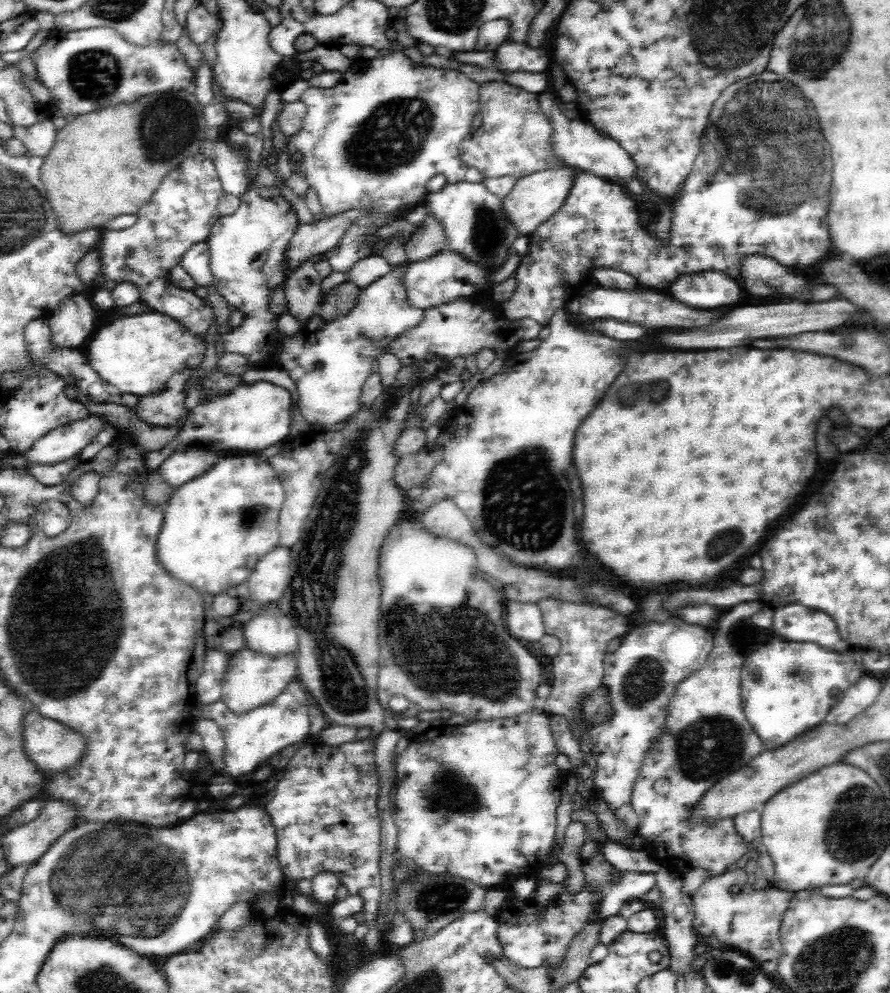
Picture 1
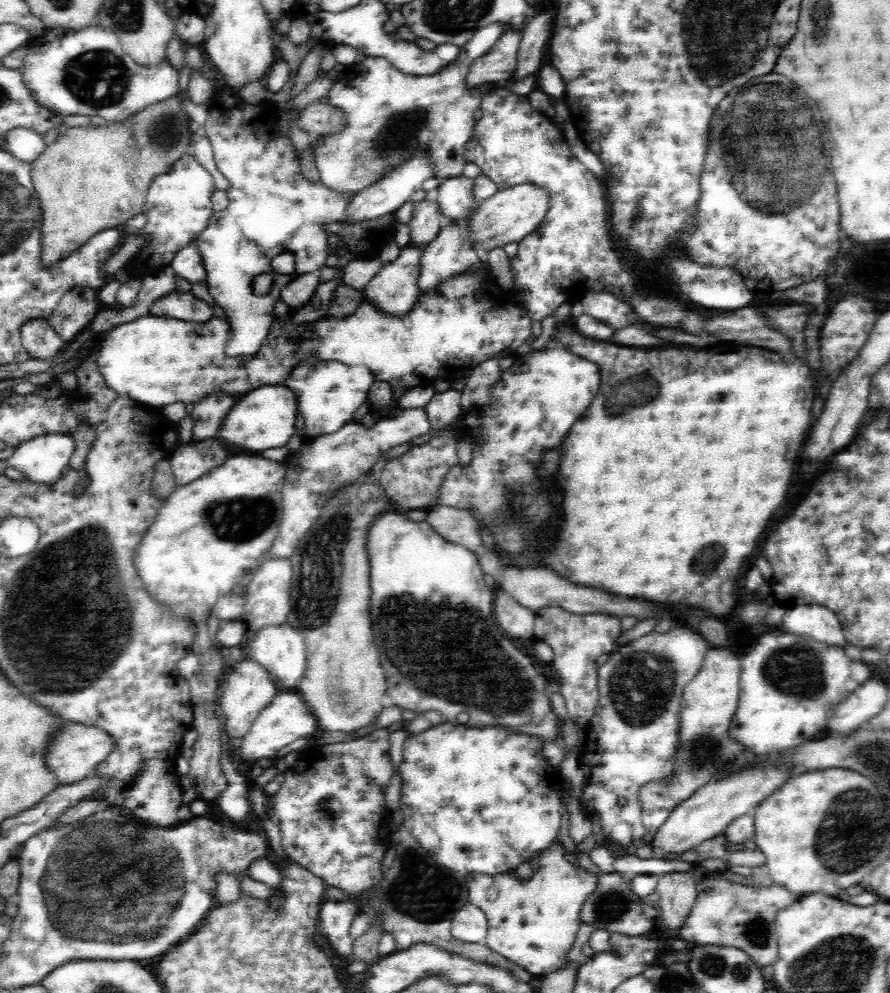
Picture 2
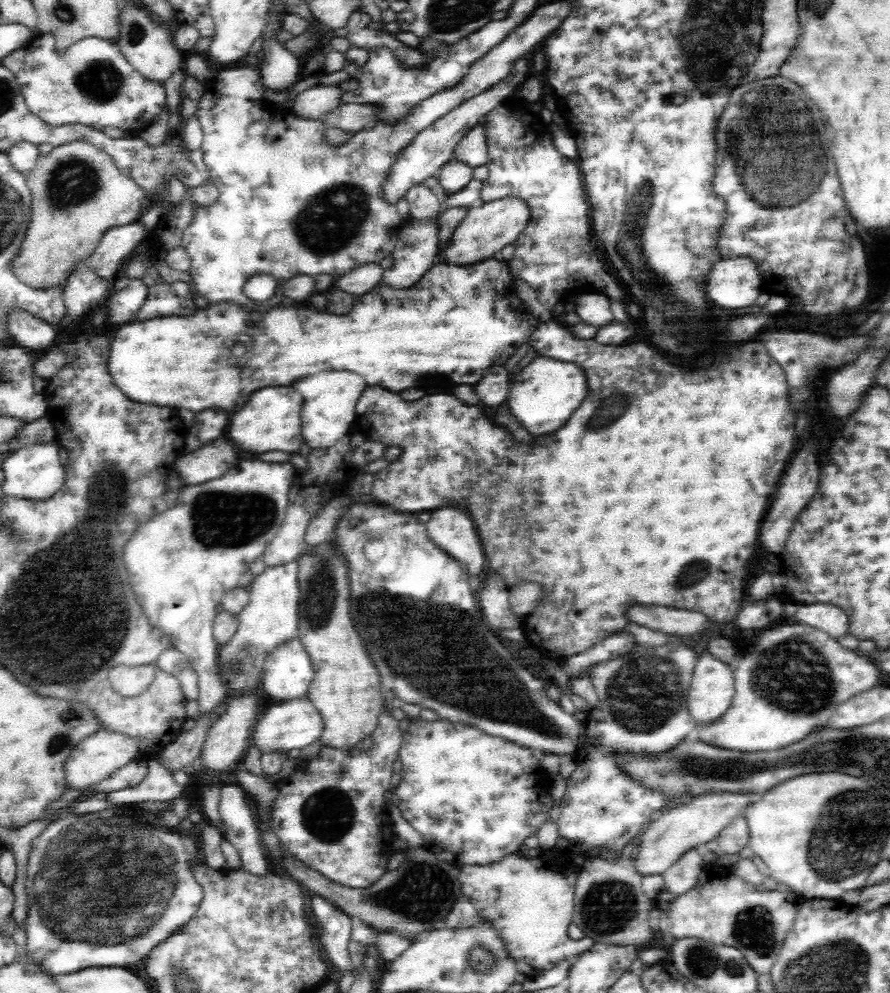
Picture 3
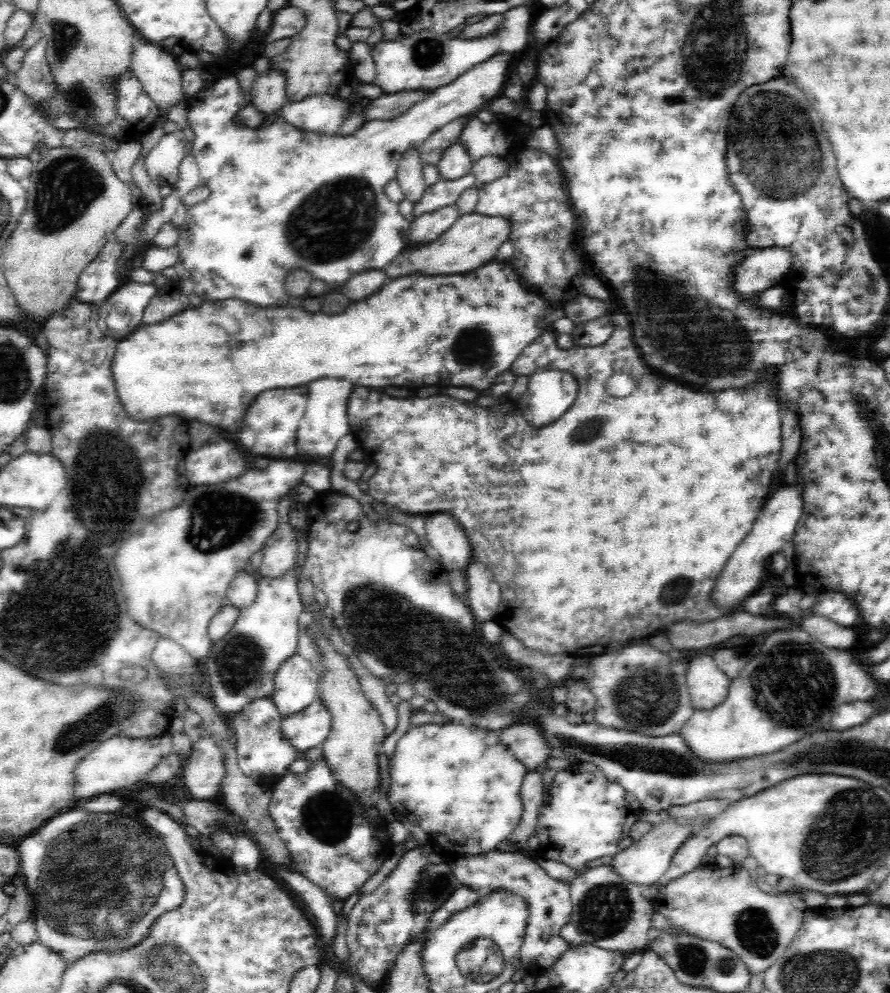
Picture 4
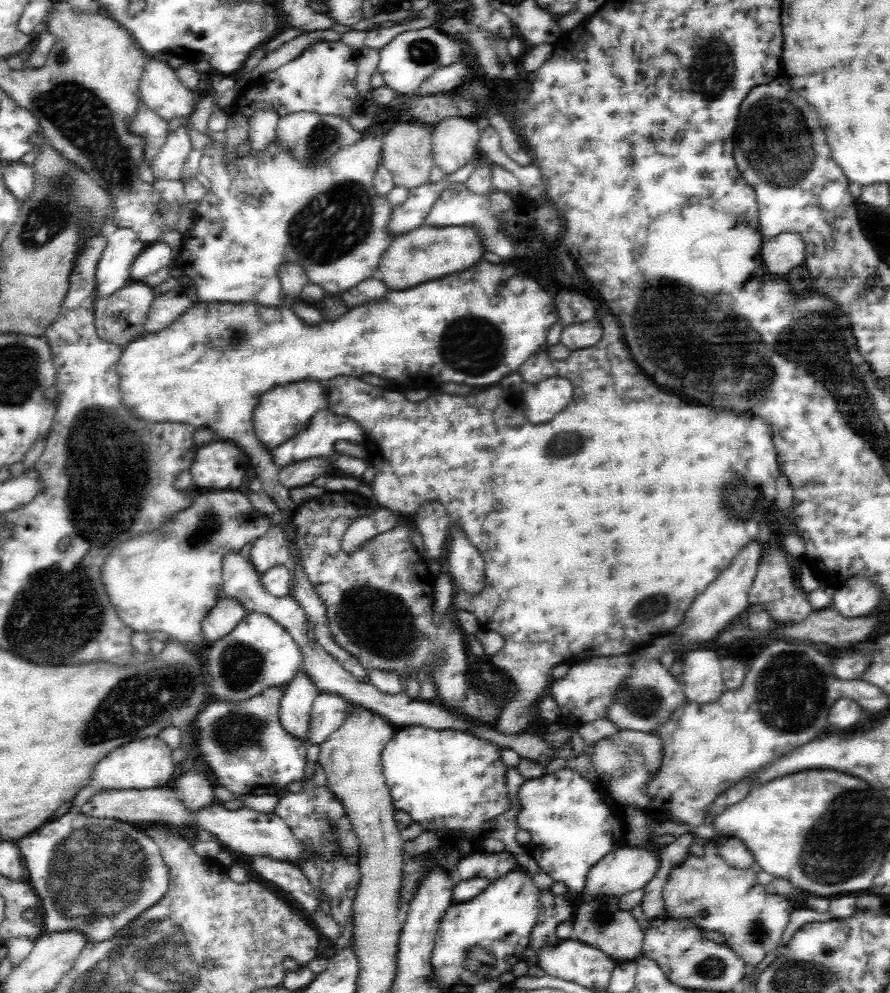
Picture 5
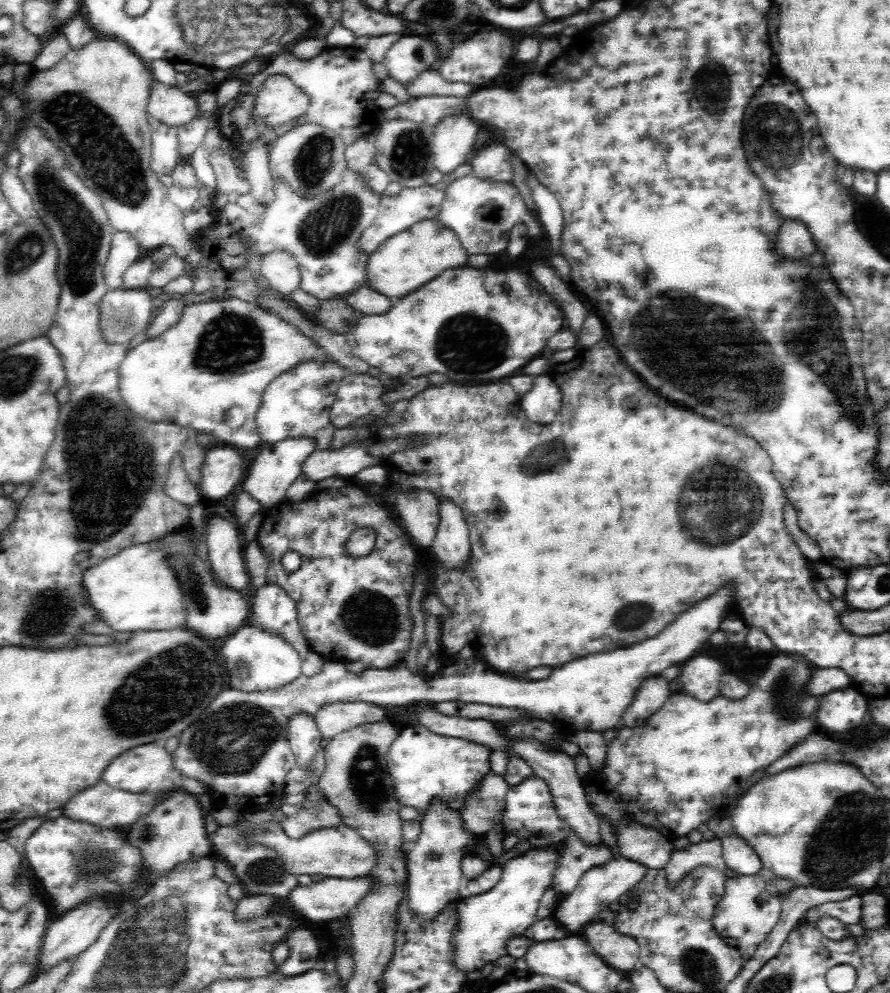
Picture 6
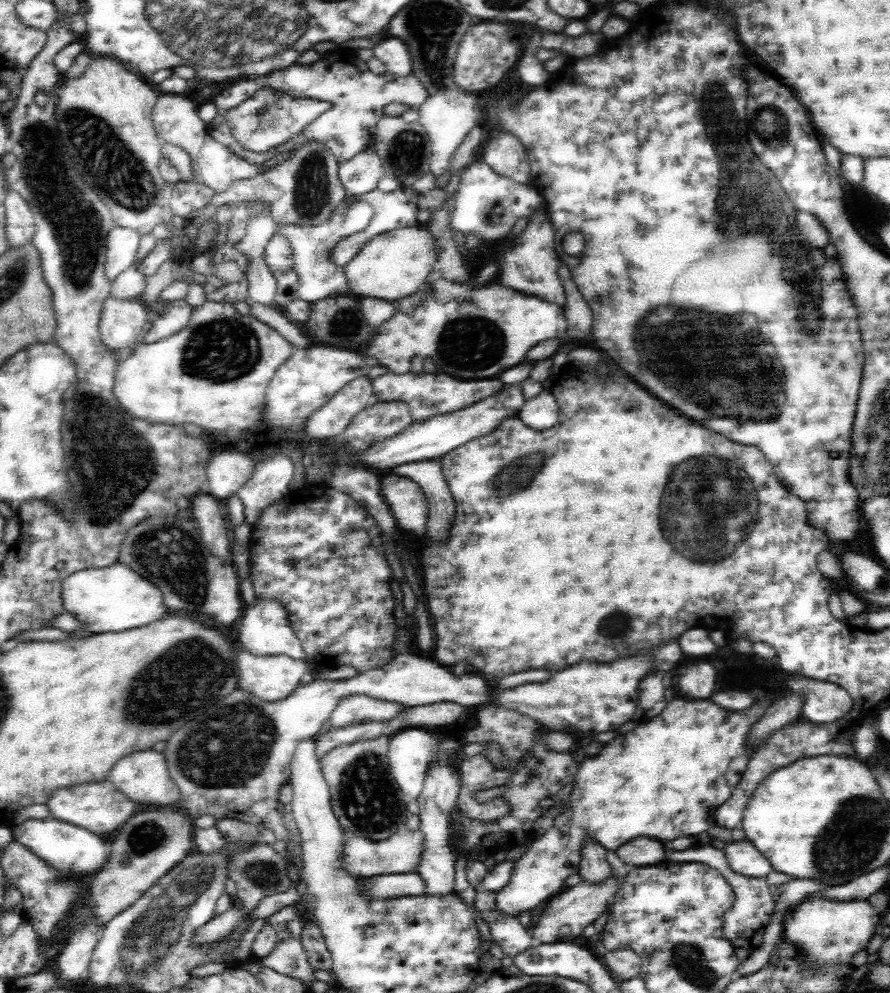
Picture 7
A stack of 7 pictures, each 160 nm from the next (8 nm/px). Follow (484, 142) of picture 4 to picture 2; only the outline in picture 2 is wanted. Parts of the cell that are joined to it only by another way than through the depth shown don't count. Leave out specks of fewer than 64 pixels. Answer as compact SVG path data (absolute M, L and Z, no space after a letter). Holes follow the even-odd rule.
M496 23L491 27L476 30L467 42L459 47L456 60L444 66L436 76L402 74L388 63L388 59L382 57L366 57L361 63L350 65L347 79L335 82L331 93L320 100L325 105L331 104L339 108L345 115L344 130L313 140L312 146L309 146L313 149L321 184L333 192L359 193L418 152L428 152L433 159L434 177L444 180L460 176L468 164L465 147L469 138L472 138L477 123L474 121L474 112L480 108L483 97L480 91L469 90L466 86L468 66L494 46L504 29L503 24Z

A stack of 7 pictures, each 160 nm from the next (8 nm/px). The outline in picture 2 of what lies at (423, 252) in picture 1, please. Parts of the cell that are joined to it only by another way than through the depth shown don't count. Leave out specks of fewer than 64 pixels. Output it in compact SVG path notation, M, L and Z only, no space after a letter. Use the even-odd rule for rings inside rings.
M428 194L421 201L414 202L408 223L411 231L409 242L425 249L442 229L442 215L434 194Z

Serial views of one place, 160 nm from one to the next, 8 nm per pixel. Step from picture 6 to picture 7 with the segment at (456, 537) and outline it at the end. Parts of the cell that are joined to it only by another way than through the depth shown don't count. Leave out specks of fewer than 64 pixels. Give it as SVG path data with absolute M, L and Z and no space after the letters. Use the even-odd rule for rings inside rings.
M441 458L403 464L392 469L392 475L411 478L423 491L428 501L425 536L429 540L444 540L454 518L454 499L442 474Z

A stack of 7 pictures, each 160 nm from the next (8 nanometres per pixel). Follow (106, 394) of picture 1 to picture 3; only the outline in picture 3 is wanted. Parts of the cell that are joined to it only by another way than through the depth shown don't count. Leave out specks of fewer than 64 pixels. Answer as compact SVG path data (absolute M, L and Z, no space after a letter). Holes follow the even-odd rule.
M15 309L10 313L7 317L7 327L11 342L30 348L38 354L55 345L59 334L57 327L22 309Z

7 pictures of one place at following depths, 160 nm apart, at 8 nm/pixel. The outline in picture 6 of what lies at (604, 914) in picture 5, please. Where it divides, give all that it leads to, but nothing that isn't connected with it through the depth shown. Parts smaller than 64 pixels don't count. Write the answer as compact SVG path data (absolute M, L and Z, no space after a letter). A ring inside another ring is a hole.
M592 922L590 926L584 928L584 934L580 934L583 938L586 936L587 944L593 948L593 951L604 960L604 962L622 974L628 975L636 970L637 963L640 961L640 947L638 942L630 936L623 936L617 932L615 926L605 922Z

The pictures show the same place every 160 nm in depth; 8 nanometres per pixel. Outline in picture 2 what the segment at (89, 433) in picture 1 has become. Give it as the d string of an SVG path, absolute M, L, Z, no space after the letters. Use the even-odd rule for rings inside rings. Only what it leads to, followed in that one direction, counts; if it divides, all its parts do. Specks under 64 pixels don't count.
M66 434L41 435L20 444L7 462L31 484L55 486L71 465L75 440Z

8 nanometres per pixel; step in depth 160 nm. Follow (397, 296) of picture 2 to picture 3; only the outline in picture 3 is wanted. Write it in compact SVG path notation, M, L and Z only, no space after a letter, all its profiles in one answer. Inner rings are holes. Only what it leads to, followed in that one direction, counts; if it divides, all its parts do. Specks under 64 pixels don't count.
M439 216L426 218L426 220L409 219L400 234L398 233L395 249L392 254L394 266L384 273L381 284L392 289L407 289L424 276L430 266L436 263L438 252L438 234L440 231Z

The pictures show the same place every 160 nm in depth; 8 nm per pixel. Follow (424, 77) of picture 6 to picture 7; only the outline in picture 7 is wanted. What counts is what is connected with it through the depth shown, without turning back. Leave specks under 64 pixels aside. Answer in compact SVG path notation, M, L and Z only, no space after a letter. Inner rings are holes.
M332 60L314 61L311 65L292 64L284 70L276 71L271 76L264 78L241 80L234 86L226 88L222 94L212 99L216 107L216 116L207 124L207 134L212 136L238 158L262 165L266 160L284 154L288 150L298 148L306 143L324 143L327 149L335 155L336 162L341 163L356 154L361 153L366 147L371 146L375 138L375 130L378 120L384 114L384 107L390 103L402 103L408 108L418 108L428 98L427 88L415 78L414 75L397 77L394 82L386 82L384 75L374 74L370 69L358 70L352 64L332 62ZM260 88L272 88L277 94L288 94L290 97L306 97L330 103L330 108L324 110L316 120L313 120L300 134L293 136L288 142L263 153L254 153L244 150L243 146L232 137L231 127L228 126L225 114L234 106L238 106L247 98L254 95Z

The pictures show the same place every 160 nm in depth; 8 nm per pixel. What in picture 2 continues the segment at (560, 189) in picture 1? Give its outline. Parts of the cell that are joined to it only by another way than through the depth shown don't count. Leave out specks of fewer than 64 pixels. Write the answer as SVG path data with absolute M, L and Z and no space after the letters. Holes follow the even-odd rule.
M520 183L516 186L499 189L496 194L477 205L472 210L472 214L465 219L467 230L464 232L464 237L473 251L485 256L494 248L519 243L527 234L534 232L544 221L547 210L547 190L543 187L534 186L532 183Z

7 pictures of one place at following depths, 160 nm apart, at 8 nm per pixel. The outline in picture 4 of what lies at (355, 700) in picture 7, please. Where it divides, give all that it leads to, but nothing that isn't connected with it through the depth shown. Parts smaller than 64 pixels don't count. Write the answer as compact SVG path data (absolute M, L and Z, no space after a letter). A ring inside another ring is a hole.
M317 698L304 710L281 719L281 732L288 742L299 751L320 747L331 731L332 715Z

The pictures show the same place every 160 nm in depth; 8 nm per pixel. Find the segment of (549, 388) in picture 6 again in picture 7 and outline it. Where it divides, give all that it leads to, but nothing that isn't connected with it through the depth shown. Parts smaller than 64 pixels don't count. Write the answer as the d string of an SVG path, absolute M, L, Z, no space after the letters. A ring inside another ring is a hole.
M543 391L527 400L519 410L519 420L526 427L536 431L544 431L553 428L559 422L559 408L551 391Z

